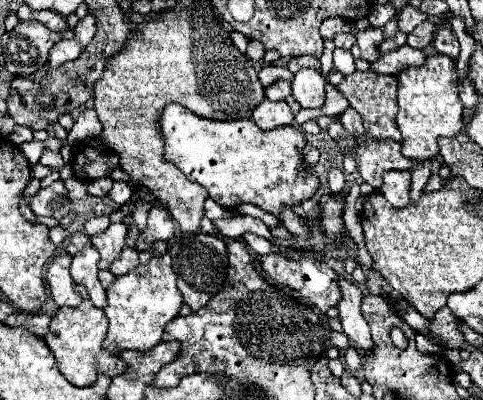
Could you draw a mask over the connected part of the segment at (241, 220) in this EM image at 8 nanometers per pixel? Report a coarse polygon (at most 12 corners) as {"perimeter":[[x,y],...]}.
{"perimeter":[[230,216],[212,224],[224,238],[252,232],[272,240],[268,226],[252,216]]}

